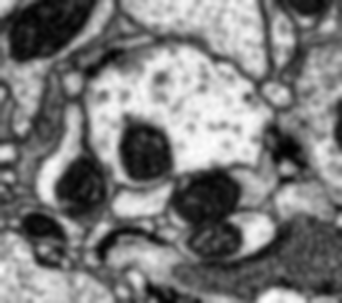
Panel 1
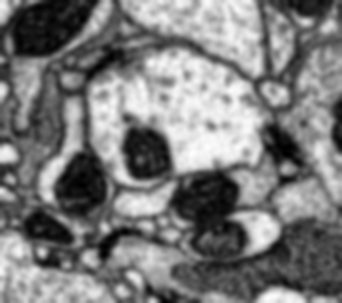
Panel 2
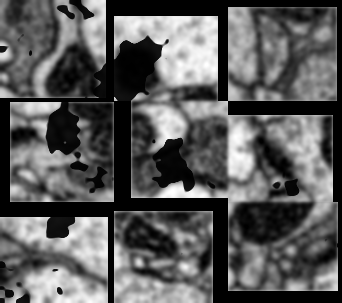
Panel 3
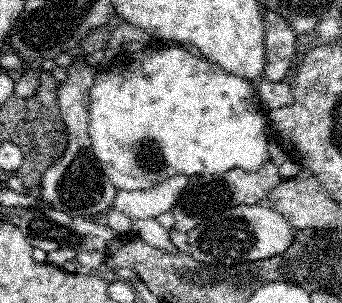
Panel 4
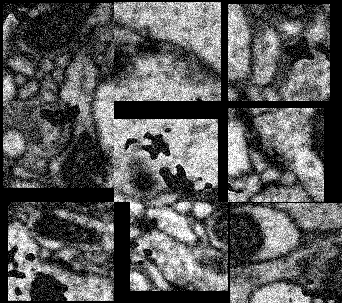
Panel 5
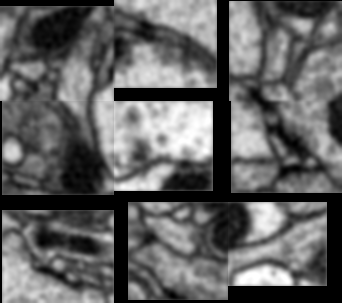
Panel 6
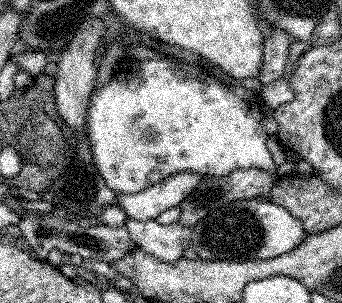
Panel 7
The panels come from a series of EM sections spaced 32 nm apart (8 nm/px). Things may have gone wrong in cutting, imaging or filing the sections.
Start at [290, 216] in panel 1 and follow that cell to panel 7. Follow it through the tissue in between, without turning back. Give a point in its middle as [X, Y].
[322, 207]

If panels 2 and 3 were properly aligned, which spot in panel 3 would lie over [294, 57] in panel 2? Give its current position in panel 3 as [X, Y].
[288, 63]

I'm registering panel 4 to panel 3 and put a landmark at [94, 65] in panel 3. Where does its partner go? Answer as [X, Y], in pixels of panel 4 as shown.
[103, 169]

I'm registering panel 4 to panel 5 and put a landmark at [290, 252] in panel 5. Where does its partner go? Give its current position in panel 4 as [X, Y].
[288, 252]

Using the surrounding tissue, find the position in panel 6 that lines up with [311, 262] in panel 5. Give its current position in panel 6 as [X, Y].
[294, 245]

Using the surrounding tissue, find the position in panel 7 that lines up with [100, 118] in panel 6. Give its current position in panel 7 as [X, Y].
[96, 131]

